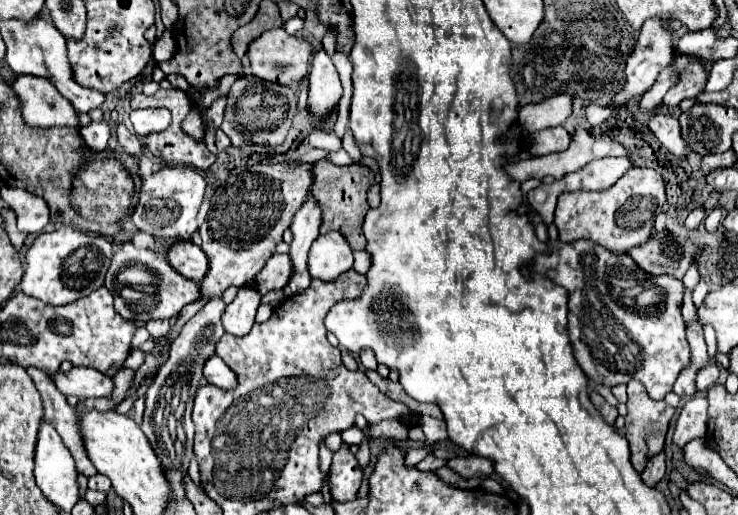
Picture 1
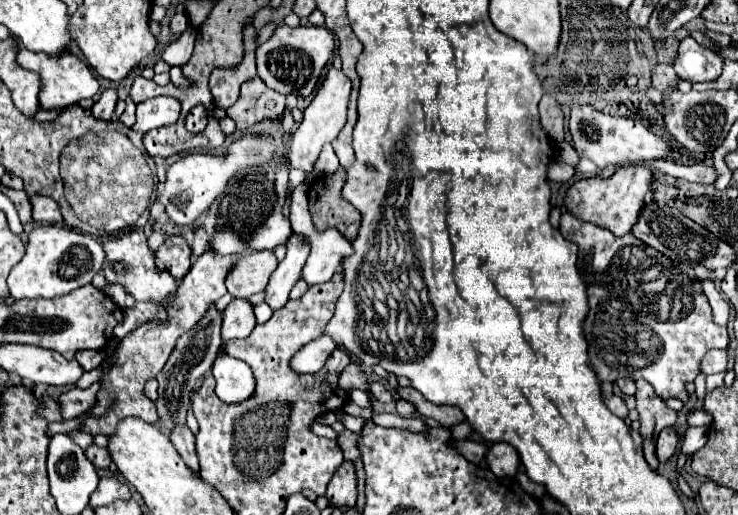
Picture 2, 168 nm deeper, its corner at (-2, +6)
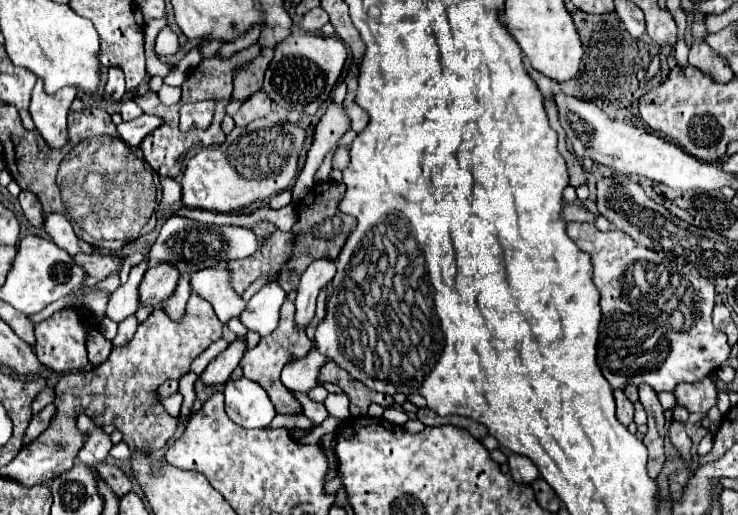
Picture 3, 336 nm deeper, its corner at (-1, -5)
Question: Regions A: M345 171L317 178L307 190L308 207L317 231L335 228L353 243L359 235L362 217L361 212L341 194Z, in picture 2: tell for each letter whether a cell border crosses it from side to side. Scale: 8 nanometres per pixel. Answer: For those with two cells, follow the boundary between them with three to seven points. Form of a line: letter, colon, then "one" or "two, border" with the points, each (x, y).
A: one

